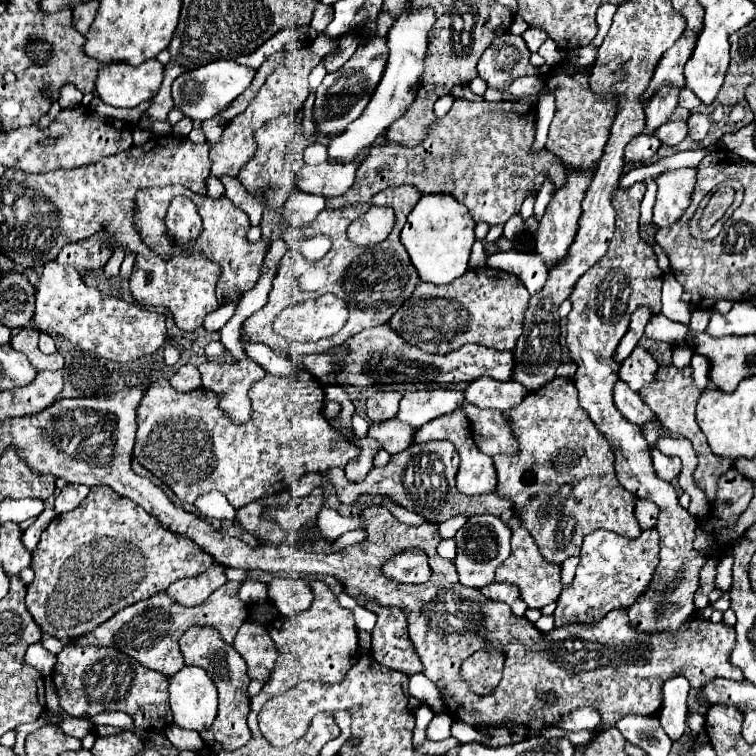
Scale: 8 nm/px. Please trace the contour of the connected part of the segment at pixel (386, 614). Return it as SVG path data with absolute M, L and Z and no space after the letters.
M357 598L356 602L377 614L377 626L373 628L373 646L371 656L373 660L379 660L379 664L399 670L403 674L421 672L419 658L413 650L413 644L407 634L407 618L401 610L377 606L373 602Z

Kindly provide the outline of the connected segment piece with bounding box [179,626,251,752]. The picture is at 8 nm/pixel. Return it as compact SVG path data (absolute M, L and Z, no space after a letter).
M191 626L179 640L181 654L185 658L185 664L199 664L209 672L213 678L217 690L219 690L219 712L211 724L211 728L201 732L201 740L207 742L211 752L223 752L223 750L237 750L245 746L251 740L251 730L247 728L247 714L249 714L249 676L247 676L247 664L239 656L239 652L225 644L219 632L215 628L199 628Z

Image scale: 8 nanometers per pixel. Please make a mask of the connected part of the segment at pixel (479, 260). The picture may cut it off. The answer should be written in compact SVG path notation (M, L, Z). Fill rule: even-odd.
M475 240L469 259L469 266L471 268L476 268L477 266L484 267L486 265L487 258L482 242Z

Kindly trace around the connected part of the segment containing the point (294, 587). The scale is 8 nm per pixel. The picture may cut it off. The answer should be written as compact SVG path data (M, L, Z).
M273 576L267 582L267 590L269 590L269 600L285 616L301 614L305 608L311 606L311 600L313 600L309 582L305 582L303 578Z

